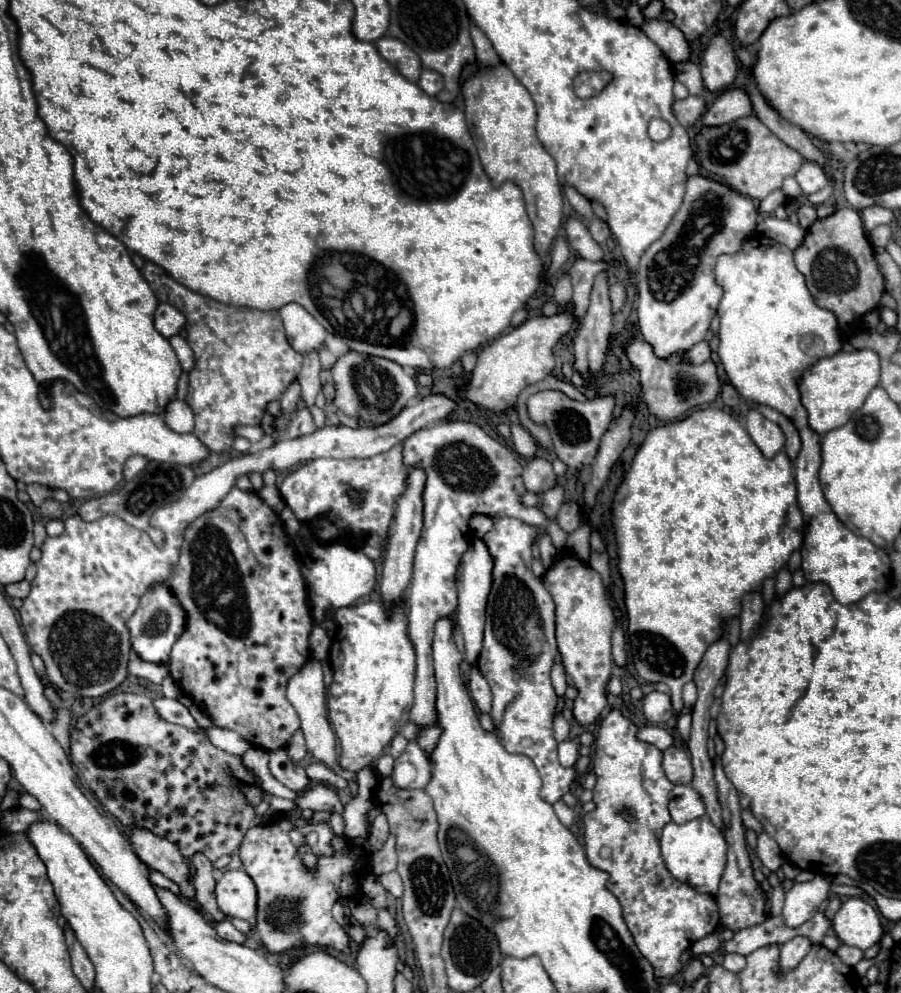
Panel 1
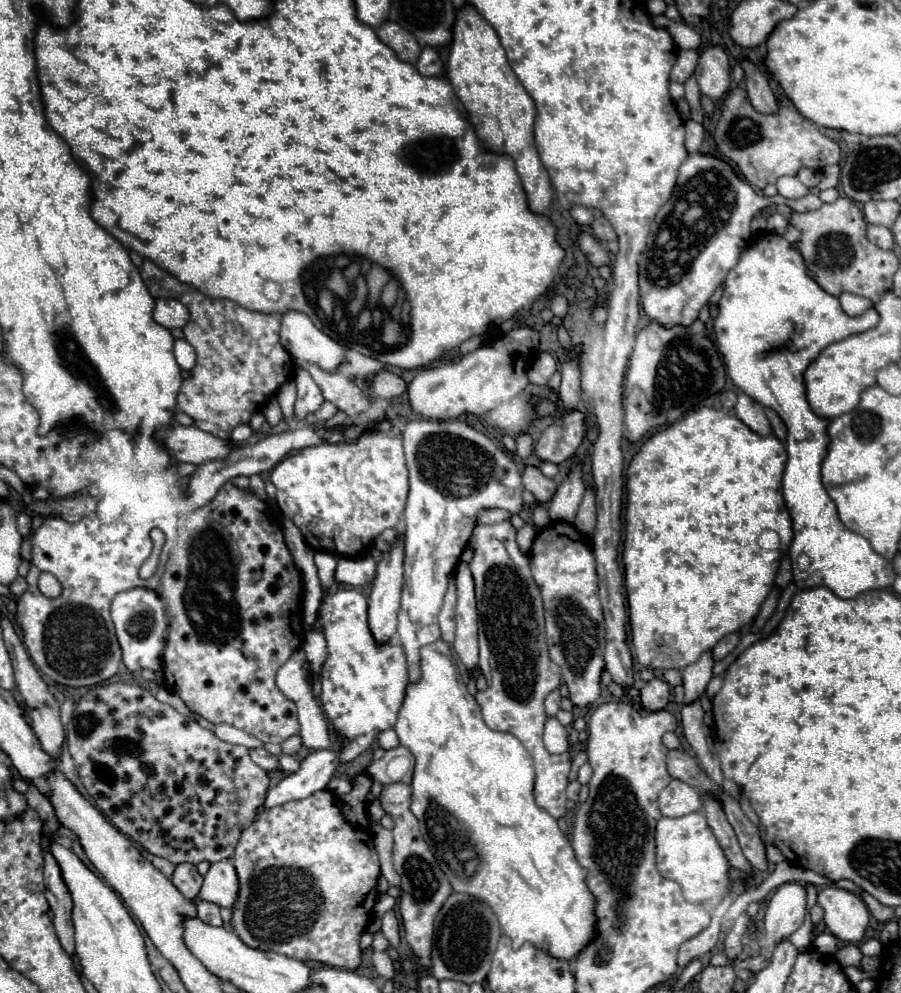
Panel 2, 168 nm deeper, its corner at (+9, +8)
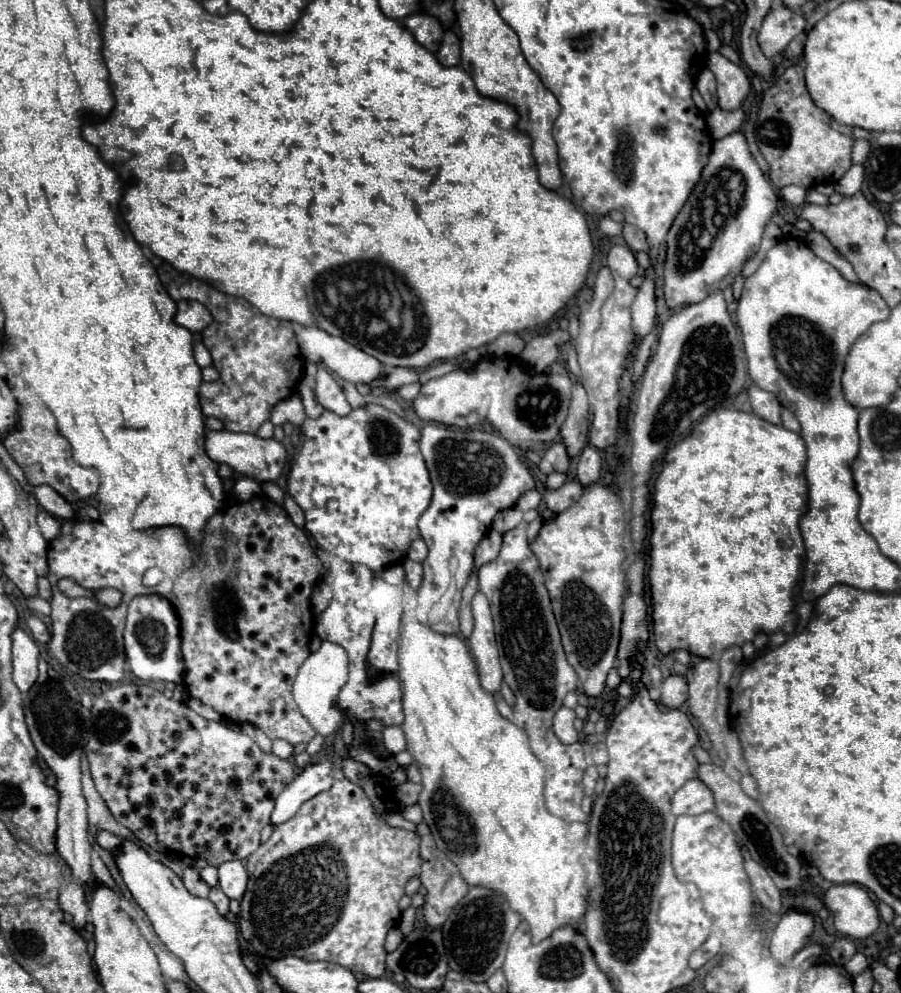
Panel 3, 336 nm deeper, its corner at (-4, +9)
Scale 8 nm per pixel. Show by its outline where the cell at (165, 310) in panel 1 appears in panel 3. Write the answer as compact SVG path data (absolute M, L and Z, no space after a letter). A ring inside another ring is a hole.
M179 301L177 303L177 315L175 315L177 325L181 325L193 333L199 333L211 321L213 321L211 313L199 301Z

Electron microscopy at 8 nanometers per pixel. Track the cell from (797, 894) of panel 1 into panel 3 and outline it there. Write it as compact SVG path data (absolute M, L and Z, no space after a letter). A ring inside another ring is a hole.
M789 911L781 917L779 925L771 935L771 955L777 961L789 961L801 951L813 933L813 917L807 913Z

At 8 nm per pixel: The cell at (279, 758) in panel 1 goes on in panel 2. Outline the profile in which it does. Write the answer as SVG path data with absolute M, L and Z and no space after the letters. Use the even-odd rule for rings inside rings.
M252 748L252 750L250 750L250 758L252 758L262 770L266 770L266 772L274 772L274 770L280 768L280 758L274 756L274 754L270 754L270 752L264 750L264 748Z

